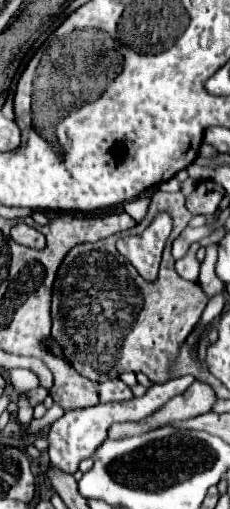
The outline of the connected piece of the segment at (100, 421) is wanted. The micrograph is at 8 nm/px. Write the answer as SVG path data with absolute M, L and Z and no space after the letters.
M180 376L180 378L174 378L166 384L154 384L152 388L148 388L148 392L142 398L134 398L134 402L110 402L110 404L98 404L92 408L66 412L62 418L58 418L52 424L52 428L48 432L48 442L50 442L48 456L52 454L50 464L54 468L66 470L68 474L74 474L78 470L78 464L84 458L92 458L92 454L98 450L98 446L106 440L106 430L114 422L130 422L130 420L146 418L146 414L152 414L162 404L166 404L170 398L182 394L192 382L194 382L194 376Z

